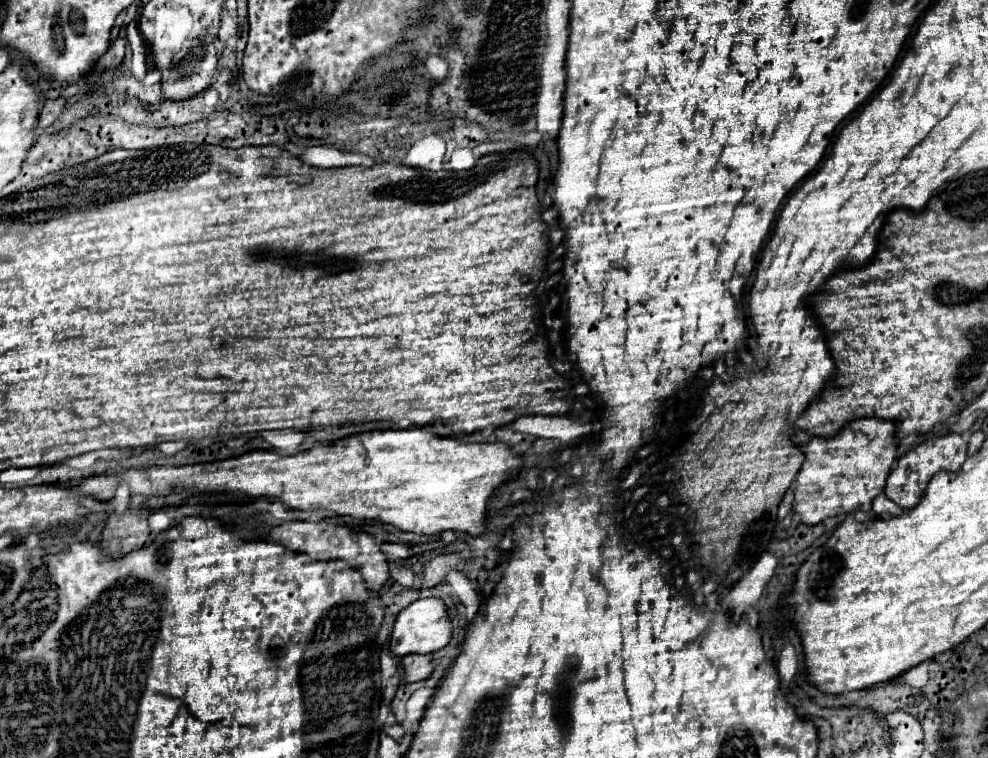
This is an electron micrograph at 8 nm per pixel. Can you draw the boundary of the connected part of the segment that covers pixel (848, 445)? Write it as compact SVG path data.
M860 419L850 421L834 437L812 437L808 443L800 443L806 459L796 477L792 507L802 523L818 525L838 513L870 511L872 499L884 491L886 477L896 459L894 429L890 421Z

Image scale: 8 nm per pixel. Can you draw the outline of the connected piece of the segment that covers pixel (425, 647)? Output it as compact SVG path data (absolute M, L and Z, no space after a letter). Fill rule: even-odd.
M424 597L414 603L410 603L400 615L396 617L394 629L392 629L392 641L390 651L398 657L410 655L410 653L432 653L442 647L446 647L452 639L452 623L448 617L448 607L440 597Z

